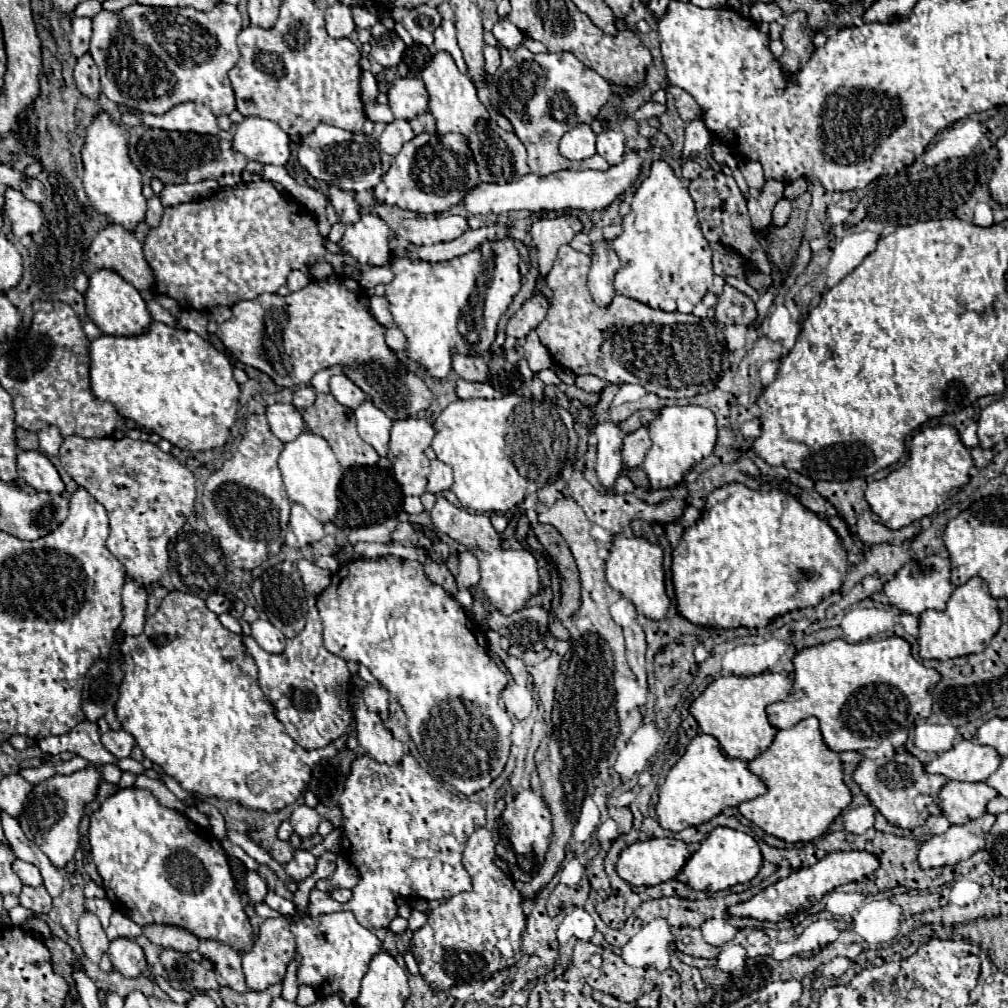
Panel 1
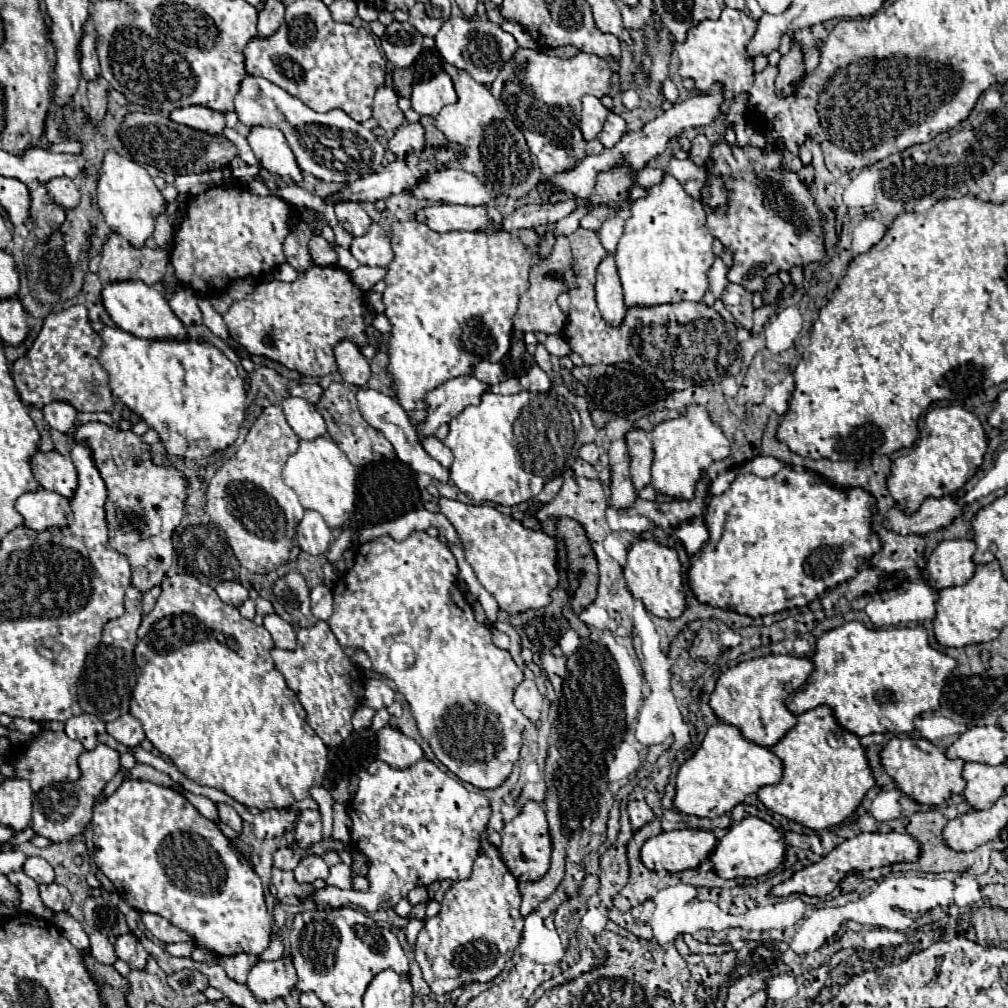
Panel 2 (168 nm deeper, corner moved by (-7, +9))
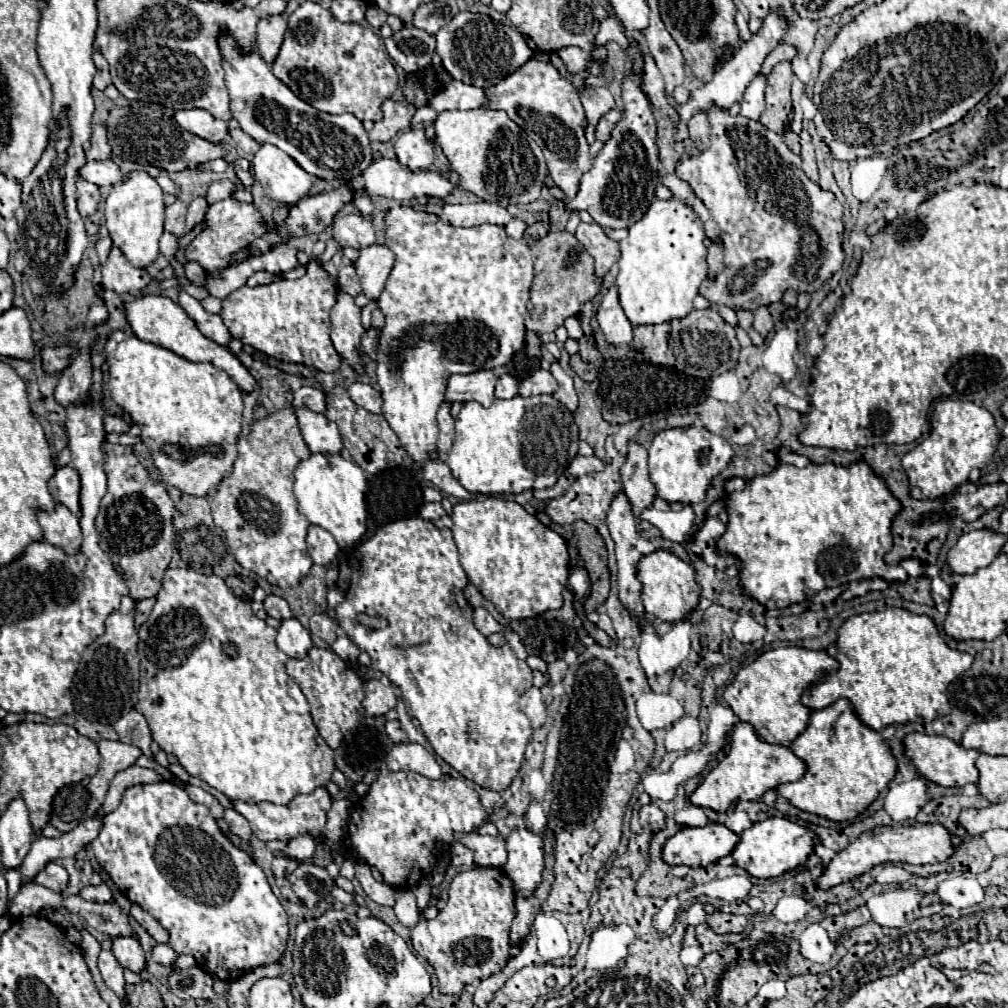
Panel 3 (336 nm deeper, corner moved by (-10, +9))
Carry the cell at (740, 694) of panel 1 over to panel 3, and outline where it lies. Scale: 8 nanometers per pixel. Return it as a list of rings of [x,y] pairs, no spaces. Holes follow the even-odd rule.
[[[795,646],[767,650],[753,664],[743,666],[737,672],[733,682],[725,688],[723,700],[741,722],[749,722],[755,728],[755,734],[761,740],[789,746],[791,740],[795,740],[809,722],[811,710],[801,704],[803,690],[833,670],[837,670],[837,660],[831,658],[825,650],[815,652]]]

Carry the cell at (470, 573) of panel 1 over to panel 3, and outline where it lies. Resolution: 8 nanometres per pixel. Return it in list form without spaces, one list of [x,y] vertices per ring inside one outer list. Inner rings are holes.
[[[433,502],[433,504],[425,504],[425,506],[421,508],[419,516],[421,516],[423,520],[429,520],[429,522],[437,522],[441,516],[445,516],[445,510],[443,510],[443,506],[441,506],[439,502]]]

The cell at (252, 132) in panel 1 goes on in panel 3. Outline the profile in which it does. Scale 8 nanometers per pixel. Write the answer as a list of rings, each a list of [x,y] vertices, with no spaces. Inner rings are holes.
[[[261,144],[253,158],[253,170],[267,196],[281,204],[293,204],[307,196],[313,184],[313,178],[273,144]]]

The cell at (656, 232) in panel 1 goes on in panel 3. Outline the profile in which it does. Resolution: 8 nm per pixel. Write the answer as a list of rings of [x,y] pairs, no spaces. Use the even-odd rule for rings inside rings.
[[[671,196],[669,200],[653,200],[649,204],[647,212],[643,214],[643,218],[637,220],[633,226],[629,226],[629,236],[619,242],[621,258],[619,258],[619,274],[615,278],[615,286],[619,290],[619,302],[621,302],[621,306],[623,306],[625,314],[627,314],[627,318],[629,318],[629,322],[633,326],[639,326],[639,324],[661,324],[661,322],[667,322],[667,320],[673,320],[673,318],[683,318],[683,316],[687,316],[693,310],[693,300],[699,294],[699,288],[701,288],[703,280],[707,278],[707,262],[705,262],[705,258],[707,258],[707,246],[703,244],[703,240],[705,240],[705,230],[703,230],[701,218],[693,212],[691,206],[687,206],[685,202],[681,202],[675,196]]]

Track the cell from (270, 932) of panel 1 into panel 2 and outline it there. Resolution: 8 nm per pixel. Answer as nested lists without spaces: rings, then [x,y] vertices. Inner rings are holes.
[[[290,958],[276,962],[258,962],[246,980],[248,990],[258,1002],[274,1002],[274,998],[286,998],[296,988],[296,970]]]

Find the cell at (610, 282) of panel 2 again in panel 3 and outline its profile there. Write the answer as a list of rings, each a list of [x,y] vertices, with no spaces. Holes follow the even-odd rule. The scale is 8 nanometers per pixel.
[[[615,284],[609,286],[609,290],[605,292],[605,296],[597,308],[597,322],[599,322],[607,342],[613,344],[615,348],[625,348],[631,342],[633,328],[631,328],[629,318],[625,318],[625,312],[621,310]]]

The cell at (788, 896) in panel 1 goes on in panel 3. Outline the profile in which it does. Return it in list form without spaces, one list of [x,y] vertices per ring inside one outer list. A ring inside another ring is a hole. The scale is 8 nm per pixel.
[[[913,824],[913,826],[877,826],[869,832],[863,832],[855,842],[845,850],[837,852],[823,874],[815,880],[819,890],[829,890],[841,882],[847,882],[855,876],[869,872],[877,864],[937,864],[953,854],[951,834],[941,824]]]

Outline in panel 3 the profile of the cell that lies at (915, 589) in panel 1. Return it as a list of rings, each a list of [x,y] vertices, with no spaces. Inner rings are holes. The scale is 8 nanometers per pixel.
[[[987,528],[967,532],[947,552],[947,564],[953,574],[975,574],[999,556],[1005,542],[1005,536]]]

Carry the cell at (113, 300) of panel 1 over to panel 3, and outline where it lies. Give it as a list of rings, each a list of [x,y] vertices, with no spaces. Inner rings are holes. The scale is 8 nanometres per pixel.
[[[147,294],[147,296],[135,298],[133,302],[125,302],[125,316],[127,316],[127,322],[133,330],[133,334],[137,334],[137,338],[141,338],[145,342],[157,342],[157,346],[165,346],[167,350],[181,354],[183,358],[189,358],[191,362],[211,362],[213,366],[225,370],[241,390],[245,390],[245,392],[253,390],[255,378],[239,362],[239,358],[235,354],[231,354],[229,348],[219,346],[213,340],[205,338],[197,330],[195,322],[185,314],[185,310],[181,310],[181,306],[175,304],[173,300],[169,300],[165,296],[157,296],[157,294]]]

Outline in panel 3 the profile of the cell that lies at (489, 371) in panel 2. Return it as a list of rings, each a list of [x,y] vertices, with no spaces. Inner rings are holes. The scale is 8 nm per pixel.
[[[499,374],[497,386],[495,386],[495,396],[497,398],[513,398],[513,396],[517,396],[517,386],[519,386],[519,382],[513,376]]]

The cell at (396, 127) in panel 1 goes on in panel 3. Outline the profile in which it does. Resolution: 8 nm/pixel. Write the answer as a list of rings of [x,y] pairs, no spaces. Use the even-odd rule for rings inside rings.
[[[411,128],[395,140],[397,160],[409,170],[417,172],[433,164],[433,146],[425,138],[423,128]]]

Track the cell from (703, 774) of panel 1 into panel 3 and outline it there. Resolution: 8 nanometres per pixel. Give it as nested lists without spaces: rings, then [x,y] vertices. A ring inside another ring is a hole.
[[[737,722],[731,732],[729,752],[719,764],[701,780],[697,790],[689,796],[693,806],[711,808],[715,812],[727,812],[741,800],[759,800],[767,790],[777,788],[785,782],[795,782],[805,774],[805,764],[787,748],[779,744],[767,744],[755,736],[753,726]]]

